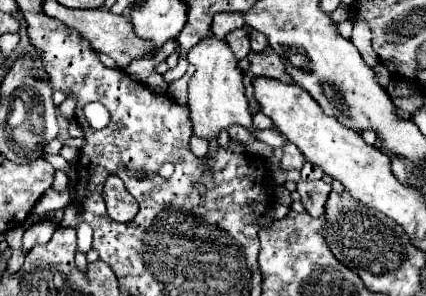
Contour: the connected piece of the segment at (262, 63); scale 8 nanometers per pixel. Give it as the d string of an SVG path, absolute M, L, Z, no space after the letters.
M266 47L262 53L250 51L248 53L248 61L250 61L250 67L244 73L244 87L246 87L246 97L248 97L250 113L258 113L260 105L254 99L254 87L252 87L252 81L256 77L278 79L282 83L294 83L294 79L284 71L284 63L278 59L278 55L270 47Z

